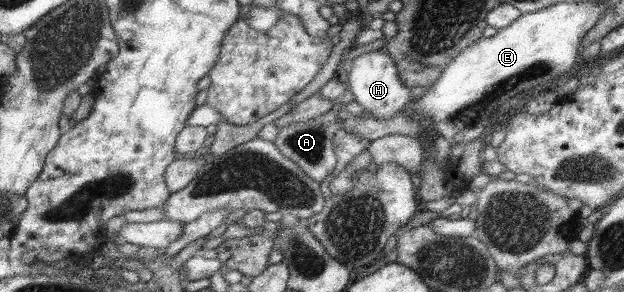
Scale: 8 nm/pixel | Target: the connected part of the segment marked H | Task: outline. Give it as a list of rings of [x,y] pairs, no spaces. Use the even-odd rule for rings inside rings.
[[[378,49],[366,52],[366,54],[358,54],[352,60],[343,78],[348,85],[348,90],[354,96],[354,101],[362,107],[363,111],[369,112],[372,118],[380,120],[393,118],[394,113],[403,110],[415,93],[399,80],[397,67],[390,56]]]

